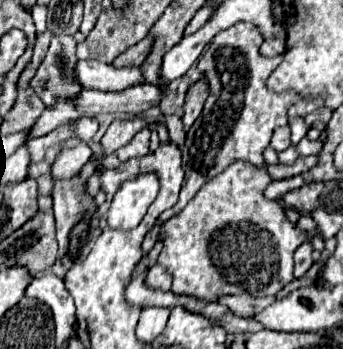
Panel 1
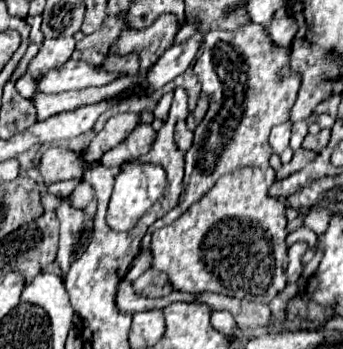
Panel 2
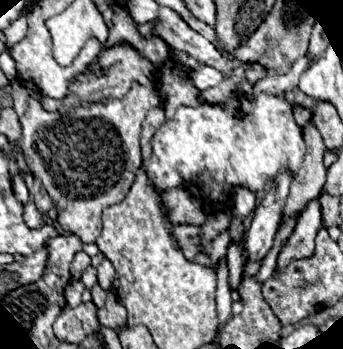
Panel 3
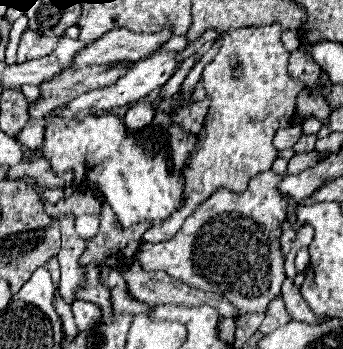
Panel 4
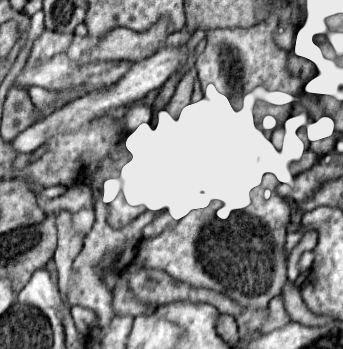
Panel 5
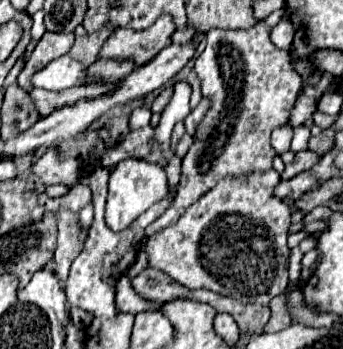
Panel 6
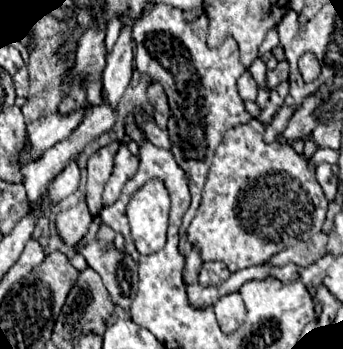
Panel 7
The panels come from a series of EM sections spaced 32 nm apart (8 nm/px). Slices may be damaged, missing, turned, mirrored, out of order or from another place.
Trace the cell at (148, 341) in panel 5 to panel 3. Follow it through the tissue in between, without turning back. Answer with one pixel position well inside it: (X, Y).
(81, 21)

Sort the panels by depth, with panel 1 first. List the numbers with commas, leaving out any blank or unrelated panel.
1, 7, 2, 6, 5, 4, 3

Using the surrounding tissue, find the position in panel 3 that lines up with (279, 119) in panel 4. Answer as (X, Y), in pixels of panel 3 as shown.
(123, 283)

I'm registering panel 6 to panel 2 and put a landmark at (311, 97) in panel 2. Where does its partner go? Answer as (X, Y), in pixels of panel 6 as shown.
(310, 100)

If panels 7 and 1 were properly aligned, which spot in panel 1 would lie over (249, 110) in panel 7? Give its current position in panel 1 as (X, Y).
(268, 158)

